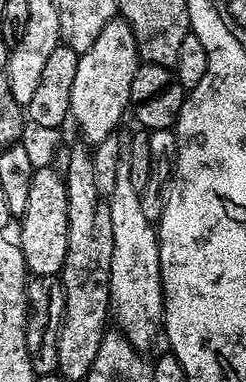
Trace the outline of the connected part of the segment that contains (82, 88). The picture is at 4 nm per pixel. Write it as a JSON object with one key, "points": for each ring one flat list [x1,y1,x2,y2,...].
{"points":[[121,16,104,24,104,32,96,36,96,44,88,52,78,55,76,84,72,84,70,118,90,144,97,144,115,133,122,113,127,113,132,92,132,76,140,65,136,36]]}

